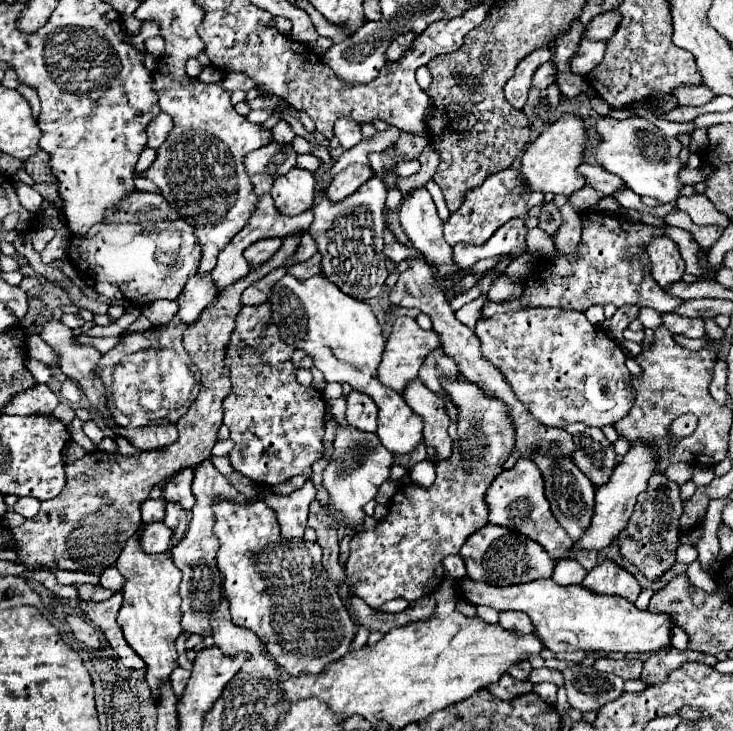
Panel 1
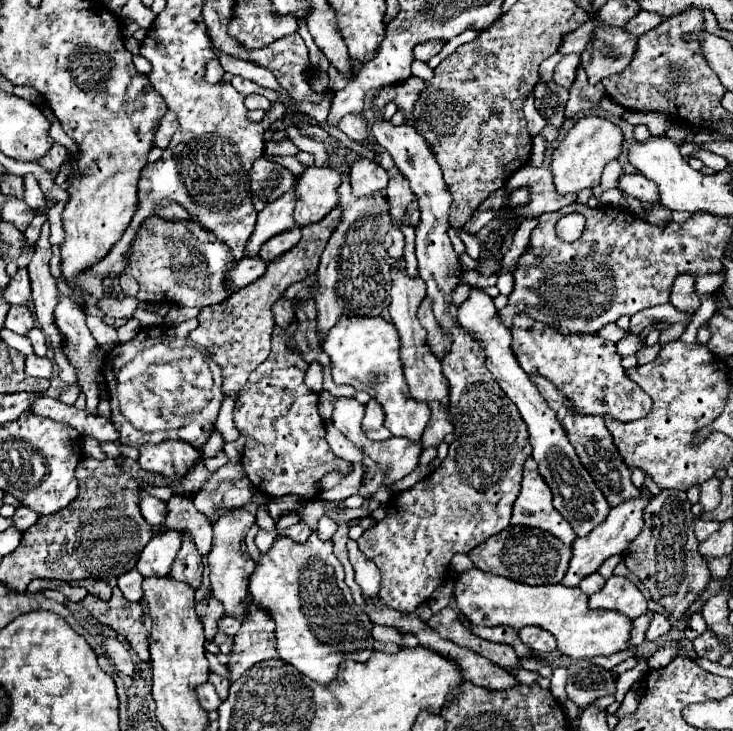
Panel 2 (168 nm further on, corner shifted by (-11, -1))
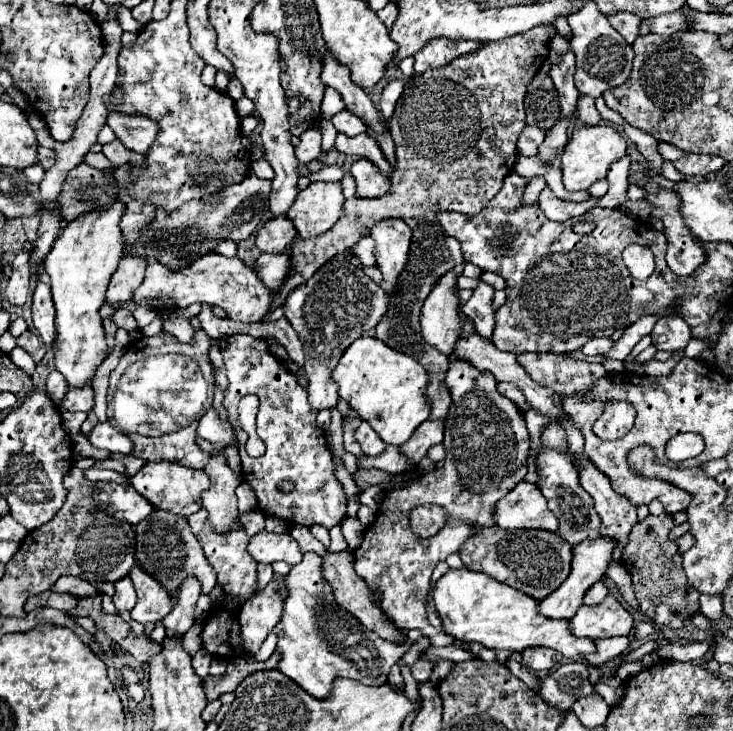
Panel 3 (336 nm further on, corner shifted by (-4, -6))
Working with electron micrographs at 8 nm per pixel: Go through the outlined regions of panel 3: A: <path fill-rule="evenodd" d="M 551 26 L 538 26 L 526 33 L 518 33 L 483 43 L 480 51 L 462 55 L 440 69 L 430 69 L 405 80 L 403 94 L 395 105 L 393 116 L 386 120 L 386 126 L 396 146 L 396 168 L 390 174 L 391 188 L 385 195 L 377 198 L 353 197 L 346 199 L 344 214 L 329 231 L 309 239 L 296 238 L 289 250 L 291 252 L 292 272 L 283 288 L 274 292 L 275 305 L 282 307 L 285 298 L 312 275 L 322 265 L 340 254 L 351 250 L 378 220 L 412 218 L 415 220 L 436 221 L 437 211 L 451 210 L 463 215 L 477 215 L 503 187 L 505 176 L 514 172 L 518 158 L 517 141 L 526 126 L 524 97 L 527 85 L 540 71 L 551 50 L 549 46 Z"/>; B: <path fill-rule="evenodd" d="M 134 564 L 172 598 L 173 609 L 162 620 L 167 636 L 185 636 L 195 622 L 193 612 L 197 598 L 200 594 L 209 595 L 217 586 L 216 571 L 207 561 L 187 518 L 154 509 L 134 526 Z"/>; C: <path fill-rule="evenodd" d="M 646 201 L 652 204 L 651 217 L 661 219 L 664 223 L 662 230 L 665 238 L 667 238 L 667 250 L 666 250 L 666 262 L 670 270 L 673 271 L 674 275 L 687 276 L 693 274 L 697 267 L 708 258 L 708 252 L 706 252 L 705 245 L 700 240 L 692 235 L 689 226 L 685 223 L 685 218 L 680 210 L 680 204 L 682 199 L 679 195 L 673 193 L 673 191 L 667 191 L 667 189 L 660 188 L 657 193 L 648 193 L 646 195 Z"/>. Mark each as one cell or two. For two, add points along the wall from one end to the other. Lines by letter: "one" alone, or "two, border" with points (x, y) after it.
A: one
B: two, border (201, 593), (198, 581), (193, 576), (188, 576), (172, 598)
C: one

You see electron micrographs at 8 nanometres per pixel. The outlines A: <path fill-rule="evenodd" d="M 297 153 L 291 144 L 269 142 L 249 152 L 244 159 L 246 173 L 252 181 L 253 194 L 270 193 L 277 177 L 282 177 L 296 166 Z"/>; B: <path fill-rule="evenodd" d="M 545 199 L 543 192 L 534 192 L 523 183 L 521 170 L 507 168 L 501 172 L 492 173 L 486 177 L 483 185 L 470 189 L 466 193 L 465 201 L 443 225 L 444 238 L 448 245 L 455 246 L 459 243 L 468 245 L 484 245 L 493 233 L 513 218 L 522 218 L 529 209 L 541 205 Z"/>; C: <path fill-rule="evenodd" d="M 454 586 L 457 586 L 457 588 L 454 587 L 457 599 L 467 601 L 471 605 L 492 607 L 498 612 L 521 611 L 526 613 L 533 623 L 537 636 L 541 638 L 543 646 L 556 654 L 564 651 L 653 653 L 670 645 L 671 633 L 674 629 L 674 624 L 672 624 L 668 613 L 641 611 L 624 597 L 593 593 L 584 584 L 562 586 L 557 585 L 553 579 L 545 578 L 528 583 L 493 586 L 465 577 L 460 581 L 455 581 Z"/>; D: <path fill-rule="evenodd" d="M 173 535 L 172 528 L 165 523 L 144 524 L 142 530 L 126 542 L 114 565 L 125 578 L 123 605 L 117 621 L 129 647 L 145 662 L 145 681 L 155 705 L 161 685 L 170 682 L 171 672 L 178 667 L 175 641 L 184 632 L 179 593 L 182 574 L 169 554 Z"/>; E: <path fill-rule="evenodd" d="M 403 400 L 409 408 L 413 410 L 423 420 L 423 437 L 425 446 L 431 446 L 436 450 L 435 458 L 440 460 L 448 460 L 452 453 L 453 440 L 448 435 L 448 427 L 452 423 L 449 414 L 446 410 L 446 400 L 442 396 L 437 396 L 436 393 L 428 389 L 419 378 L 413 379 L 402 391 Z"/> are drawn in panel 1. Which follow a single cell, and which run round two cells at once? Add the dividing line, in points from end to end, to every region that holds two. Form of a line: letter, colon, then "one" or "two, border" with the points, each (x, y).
A: one
B: one
C: one
D: two, border (138, 534), (138, 543), (146, 552), (168, 552)
E: one

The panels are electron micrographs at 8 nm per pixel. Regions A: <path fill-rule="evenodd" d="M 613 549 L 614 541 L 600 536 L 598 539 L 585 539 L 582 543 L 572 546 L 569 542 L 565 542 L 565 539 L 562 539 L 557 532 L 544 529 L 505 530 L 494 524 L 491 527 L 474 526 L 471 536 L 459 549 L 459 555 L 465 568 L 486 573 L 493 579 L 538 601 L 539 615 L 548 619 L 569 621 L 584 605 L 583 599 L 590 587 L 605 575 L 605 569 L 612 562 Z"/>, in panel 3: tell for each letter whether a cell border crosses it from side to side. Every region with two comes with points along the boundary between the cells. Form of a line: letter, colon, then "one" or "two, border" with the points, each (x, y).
A: two, border (573, 546), (569, 574), (559, 586), (539, 602)

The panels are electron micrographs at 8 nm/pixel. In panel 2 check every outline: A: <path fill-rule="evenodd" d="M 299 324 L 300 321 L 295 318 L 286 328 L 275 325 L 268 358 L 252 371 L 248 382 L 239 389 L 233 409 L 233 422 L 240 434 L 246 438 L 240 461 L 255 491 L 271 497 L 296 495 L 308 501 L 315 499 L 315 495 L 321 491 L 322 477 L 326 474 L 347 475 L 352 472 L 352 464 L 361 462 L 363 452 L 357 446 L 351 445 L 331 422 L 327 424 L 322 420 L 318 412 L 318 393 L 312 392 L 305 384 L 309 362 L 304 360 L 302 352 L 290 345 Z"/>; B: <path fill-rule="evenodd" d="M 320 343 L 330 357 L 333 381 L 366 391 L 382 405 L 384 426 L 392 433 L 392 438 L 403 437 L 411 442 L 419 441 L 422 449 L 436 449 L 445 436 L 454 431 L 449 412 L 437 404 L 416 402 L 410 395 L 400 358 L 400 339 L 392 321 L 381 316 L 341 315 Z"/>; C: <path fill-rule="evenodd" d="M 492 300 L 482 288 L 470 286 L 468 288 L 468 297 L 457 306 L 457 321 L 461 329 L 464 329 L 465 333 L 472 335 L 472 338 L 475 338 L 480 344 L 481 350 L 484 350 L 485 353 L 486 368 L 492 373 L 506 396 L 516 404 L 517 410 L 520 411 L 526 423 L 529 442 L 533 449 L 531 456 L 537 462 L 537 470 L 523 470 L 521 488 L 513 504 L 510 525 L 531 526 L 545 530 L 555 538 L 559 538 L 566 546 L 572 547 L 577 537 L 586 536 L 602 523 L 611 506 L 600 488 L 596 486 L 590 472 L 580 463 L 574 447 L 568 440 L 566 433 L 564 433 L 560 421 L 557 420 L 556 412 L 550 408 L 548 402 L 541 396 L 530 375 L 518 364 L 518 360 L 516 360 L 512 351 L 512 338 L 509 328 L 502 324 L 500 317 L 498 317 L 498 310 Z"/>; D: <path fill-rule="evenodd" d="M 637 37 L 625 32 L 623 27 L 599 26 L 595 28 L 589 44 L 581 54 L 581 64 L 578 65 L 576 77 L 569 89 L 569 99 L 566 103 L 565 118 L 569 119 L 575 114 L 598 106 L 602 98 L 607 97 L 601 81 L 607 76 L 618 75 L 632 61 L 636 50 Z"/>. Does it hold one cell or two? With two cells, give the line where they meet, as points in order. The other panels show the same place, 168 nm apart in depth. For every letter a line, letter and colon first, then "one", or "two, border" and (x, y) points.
A: two, border (326, 423), (327, 444), (337, 455), (346, 459), (351, 464)
B: two, border (429, 405), (430, 416), (419, 440)
C: two, border (537, 469), (549, 487), (553, 507), (567, 521), (577, 536)
D: two, border (582, 62), (586, 79), (590, 83), (600, 83)

